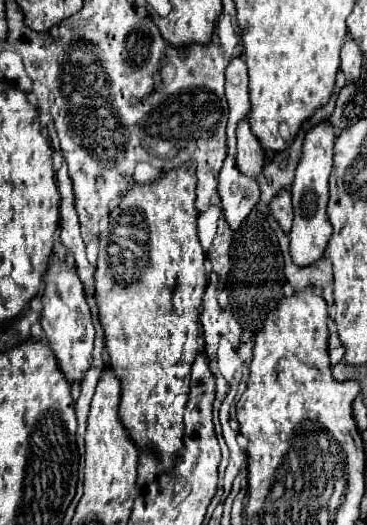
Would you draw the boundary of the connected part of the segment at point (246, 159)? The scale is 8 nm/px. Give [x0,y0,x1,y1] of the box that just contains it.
[237,118,265,178]

